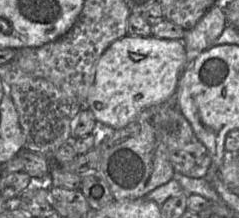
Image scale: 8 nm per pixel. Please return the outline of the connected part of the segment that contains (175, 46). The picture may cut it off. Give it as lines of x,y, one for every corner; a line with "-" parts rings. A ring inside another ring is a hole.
126,35
114,41
97,62
95,80
86,102
87,108
93,112
97,121
115,130
127,126
144,109
175,97
178,81
189,62
189,54
182,41
160,39
153,35
148,37

